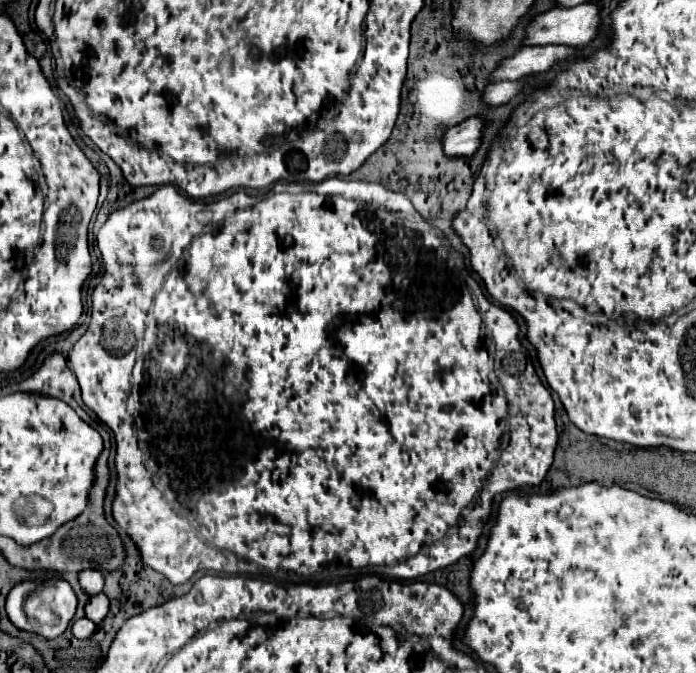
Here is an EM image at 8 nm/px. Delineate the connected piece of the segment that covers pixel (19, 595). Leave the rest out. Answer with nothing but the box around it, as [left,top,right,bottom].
[6,577,76,639]

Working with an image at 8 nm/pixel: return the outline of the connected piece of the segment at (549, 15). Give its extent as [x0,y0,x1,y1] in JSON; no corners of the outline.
[526,3,600,45]

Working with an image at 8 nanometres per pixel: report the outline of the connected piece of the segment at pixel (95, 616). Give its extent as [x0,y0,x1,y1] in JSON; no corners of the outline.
[84,593,108,625]

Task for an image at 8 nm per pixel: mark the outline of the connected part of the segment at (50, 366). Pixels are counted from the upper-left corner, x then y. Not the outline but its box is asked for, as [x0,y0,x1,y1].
[20,353,100,429]

